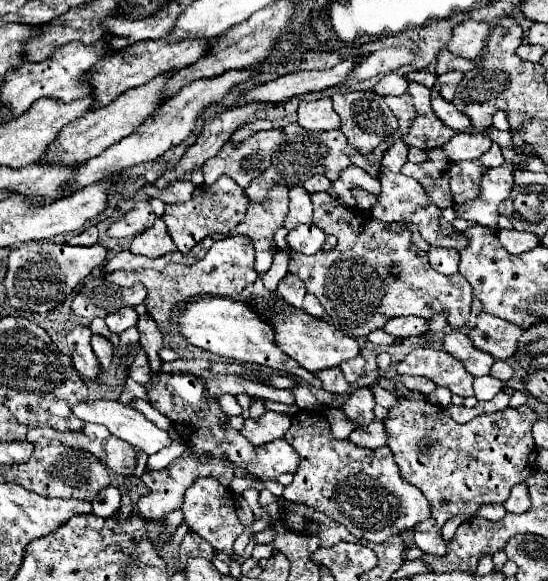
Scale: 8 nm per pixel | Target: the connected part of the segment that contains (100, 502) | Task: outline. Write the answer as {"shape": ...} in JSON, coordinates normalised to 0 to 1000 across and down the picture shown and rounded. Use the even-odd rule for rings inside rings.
{"shape":[[[190,838],[175,859],[168,862],[168,873],[172,873],[172,886],[186,890],[186,893],[197,893],[204,890],[215,876],[219,876],[219,845],[212,838]]]}

